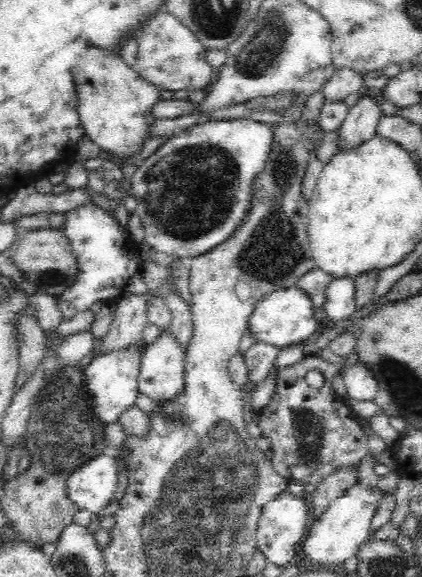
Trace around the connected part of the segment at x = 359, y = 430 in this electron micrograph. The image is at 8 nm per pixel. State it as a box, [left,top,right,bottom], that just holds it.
[259,355,368,485]

